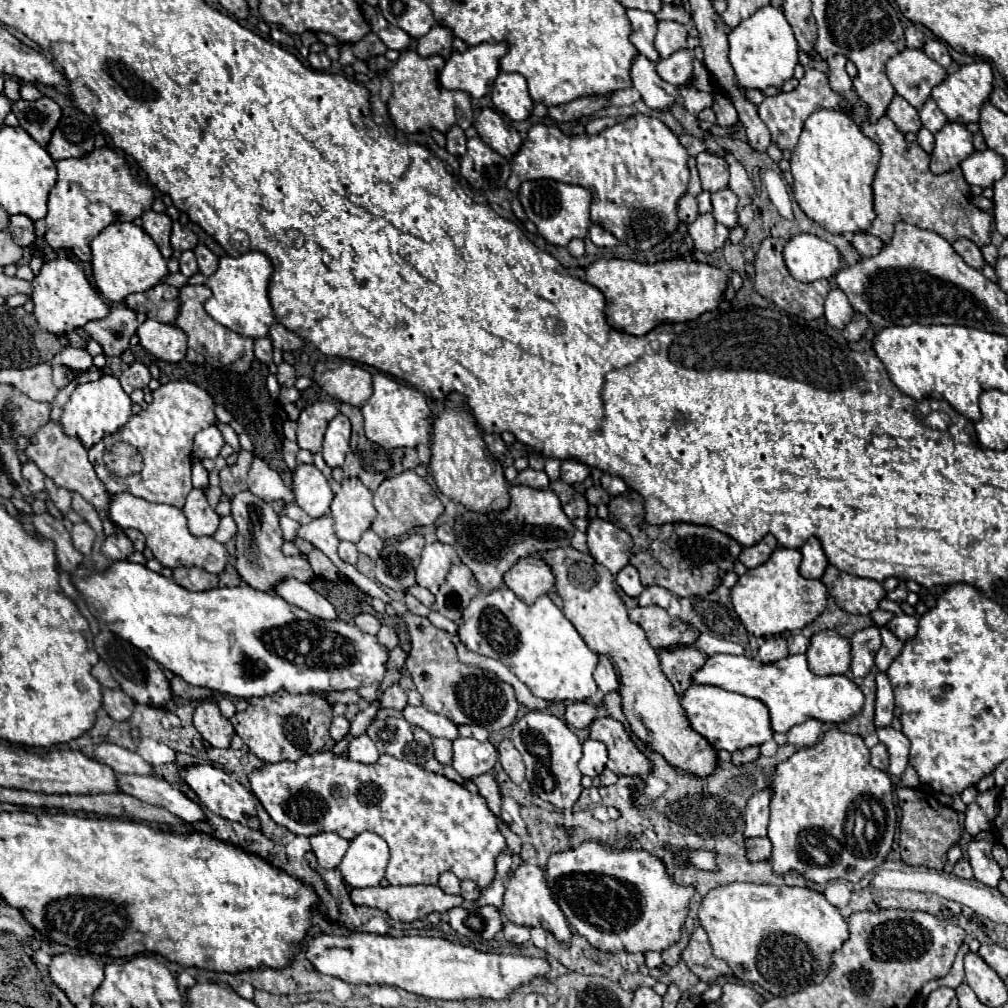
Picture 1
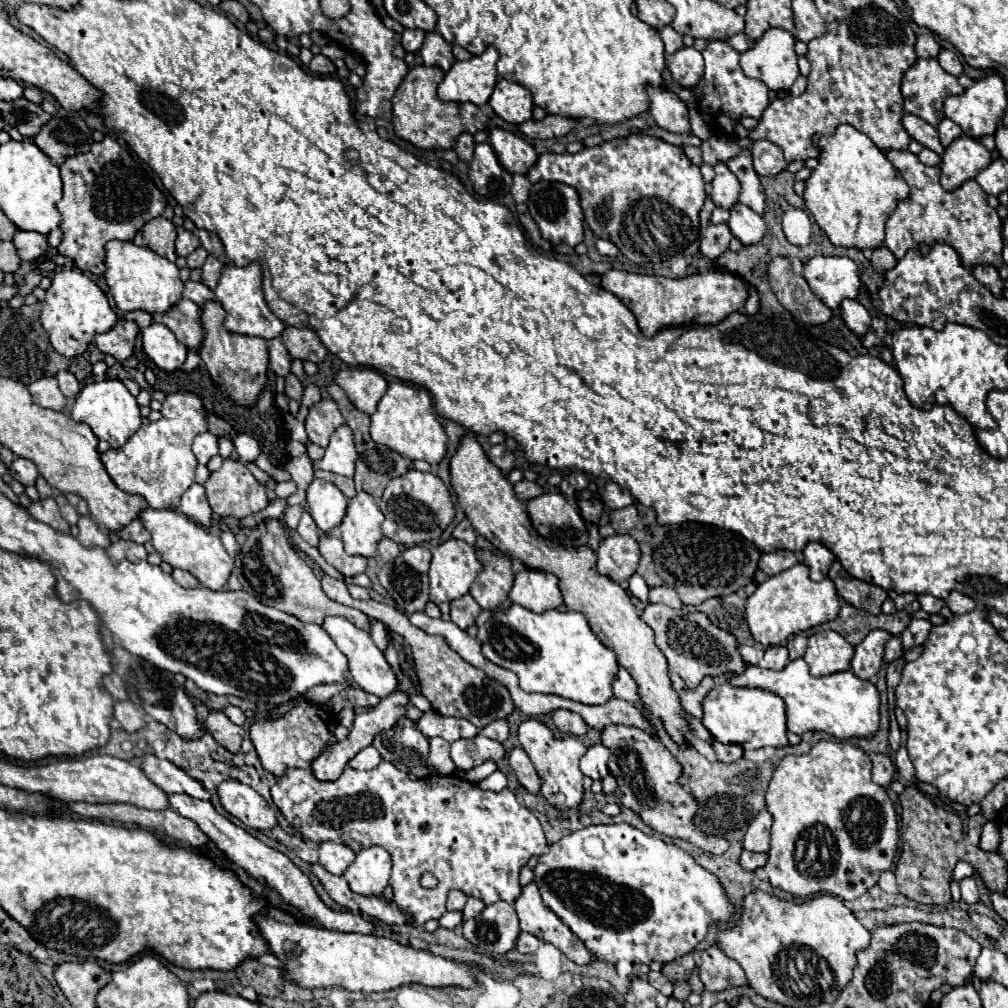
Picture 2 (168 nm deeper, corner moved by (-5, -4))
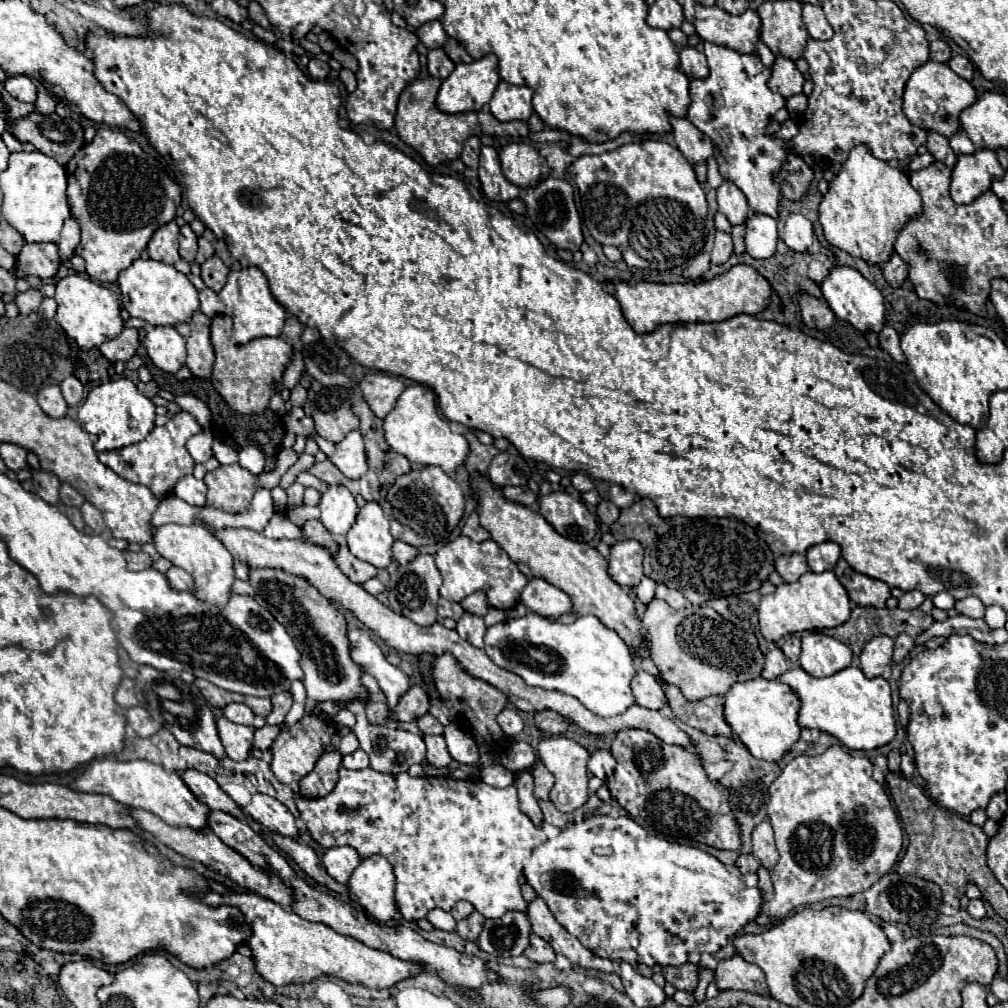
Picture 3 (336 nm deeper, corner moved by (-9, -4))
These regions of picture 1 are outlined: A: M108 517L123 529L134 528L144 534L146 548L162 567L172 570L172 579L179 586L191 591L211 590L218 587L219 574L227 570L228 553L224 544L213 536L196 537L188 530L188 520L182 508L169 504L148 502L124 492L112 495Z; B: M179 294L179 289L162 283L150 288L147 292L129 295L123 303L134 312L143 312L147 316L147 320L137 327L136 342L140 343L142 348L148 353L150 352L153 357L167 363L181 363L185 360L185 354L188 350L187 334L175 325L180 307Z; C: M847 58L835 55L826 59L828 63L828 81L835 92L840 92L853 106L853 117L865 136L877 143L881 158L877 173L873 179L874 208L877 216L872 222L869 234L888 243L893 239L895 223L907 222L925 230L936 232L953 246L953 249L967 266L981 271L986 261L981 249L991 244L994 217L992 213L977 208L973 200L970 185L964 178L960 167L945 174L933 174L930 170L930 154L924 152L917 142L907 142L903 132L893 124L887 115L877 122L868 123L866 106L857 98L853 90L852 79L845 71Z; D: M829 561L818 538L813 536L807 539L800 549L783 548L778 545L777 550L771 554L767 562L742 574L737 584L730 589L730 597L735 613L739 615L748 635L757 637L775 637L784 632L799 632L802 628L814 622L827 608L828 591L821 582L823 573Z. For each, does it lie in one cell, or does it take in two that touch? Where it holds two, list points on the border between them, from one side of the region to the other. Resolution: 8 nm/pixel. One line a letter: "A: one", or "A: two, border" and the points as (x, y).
A: two, border (172, 571), (178, 565), (196, 565), (218, 575)
B: two, border (147, 318), (161, 321), (174, 325)
C: two, border (951, 244), (956, 239), (967, 237), (980, 249)
D: two, border (800, 549), (799, 572), (807, 578), (820, 579)

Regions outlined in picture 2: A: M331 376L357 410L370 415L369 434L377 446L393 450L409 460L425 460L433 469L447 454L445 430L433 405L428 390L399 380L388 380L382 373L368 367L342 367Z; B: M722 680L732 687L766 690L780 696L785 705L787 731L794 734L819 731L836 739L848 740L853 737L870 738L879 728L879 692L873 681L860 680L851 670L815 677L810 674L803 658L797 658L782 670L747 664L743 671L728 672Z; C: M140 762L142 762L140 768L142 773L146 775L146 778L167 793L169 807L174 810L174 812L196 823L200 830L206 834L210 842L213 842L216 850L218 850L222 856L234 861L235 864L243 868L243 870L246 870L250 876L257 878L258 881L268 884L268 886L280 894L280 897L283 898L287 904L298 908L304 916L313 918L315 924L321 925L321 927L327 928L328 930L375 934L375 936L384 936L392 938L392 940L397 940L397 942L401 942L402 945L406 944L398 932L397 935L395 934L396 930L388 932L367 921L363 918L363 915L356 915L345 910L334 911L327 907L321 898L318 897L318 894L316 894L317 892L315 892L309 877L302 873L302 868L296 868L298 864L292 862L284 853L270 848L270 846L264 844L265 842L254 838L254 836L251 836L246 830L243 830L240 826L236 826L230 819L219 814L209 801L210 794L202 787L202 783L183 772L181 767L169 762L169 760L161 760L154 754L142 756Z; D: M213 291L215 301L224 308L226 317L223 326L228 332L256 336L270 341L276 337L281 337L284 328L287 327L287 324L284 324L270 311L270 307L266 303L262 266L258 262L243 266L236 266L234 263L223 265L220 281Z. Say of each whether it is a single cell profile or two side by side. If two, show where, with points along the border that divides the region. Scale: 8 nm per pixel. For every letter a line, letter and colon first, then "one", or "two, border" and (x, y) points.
A: two, border (389, 380), (375, 409), (370, 415)
B: one
C: two, border (167, 794), (185, 792), (208, 801)
D: one

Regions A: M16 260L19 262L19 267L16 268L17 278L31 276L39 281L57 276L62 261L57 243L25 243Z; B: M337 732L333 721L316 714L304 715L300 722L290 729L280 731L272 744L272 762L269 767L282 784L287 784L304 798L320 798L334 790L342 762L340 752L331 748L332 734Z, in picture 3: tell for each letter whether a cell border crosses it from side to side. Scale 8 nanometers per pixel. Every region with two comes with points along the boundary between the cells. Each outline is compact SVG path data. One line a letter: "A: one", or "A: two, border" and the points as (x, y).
A: one
B: two, border (330, 749), (315, 762), (309, 772), (298, 783), (297, 788)

